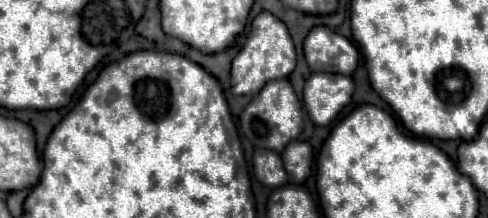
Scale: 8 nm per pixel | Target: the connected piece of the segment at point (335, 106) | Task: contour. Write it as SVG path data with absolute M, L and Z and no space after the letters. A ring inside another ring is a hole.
M315 72L305 82L303 104L315 124L327 126L349 104L351 94L353 94L351 76Z

